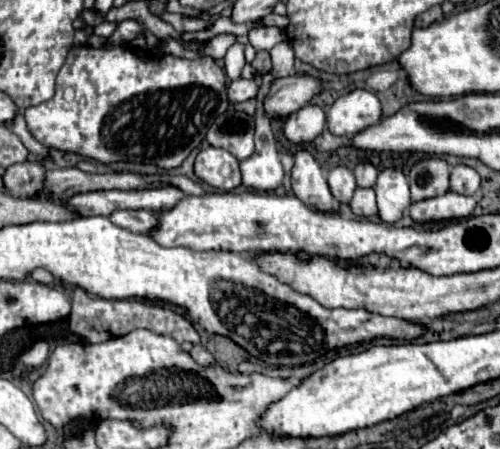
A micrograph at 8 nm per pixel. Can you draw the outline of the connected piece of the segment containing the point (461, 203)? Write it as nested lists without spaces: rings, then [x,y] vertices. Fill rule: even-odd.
[[[446,192],[436,198],[420,200],[410,206],[410,216],[418,224],[426,222],[446,222],[456,218],[468,218],[476,206],[476,198],[462,196],[456,192]]]

